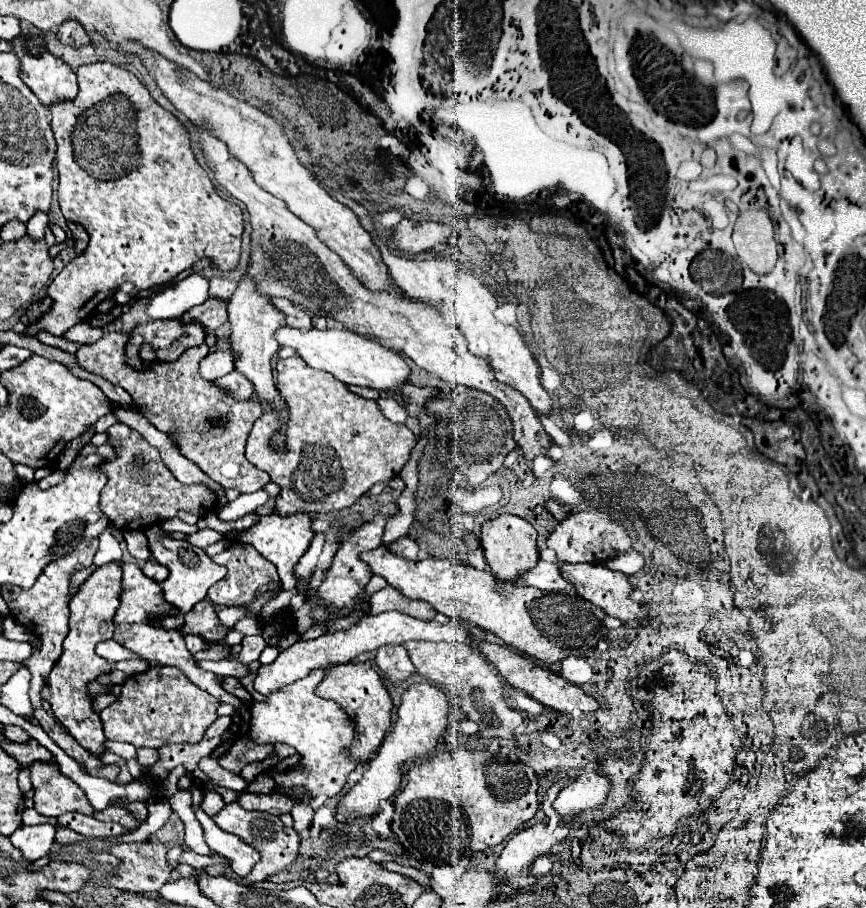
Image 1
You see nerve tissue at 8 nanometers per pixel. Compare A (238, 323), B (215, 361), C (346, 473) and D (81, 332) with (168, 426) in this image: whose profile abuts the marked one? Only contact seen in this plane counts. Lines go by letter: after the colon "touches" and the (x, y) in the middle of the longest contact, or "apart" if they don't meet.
A: touches (259, 401)
B: touches (199, 372)
C: touches (245, 448)
D: touches (93, 342)

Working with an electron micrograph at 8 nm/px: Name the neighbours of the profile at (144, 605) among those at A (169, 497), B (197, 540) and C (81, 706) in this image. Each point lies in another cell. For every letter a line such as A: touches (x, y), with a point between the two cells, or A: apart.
A: apart
B: apart
C: touches (119, 594)

